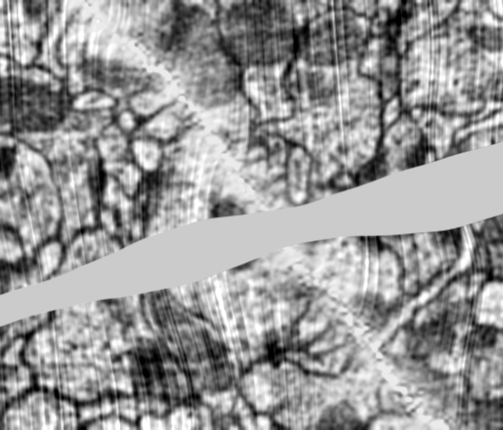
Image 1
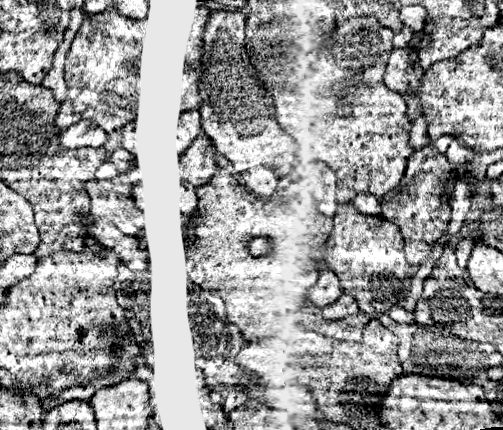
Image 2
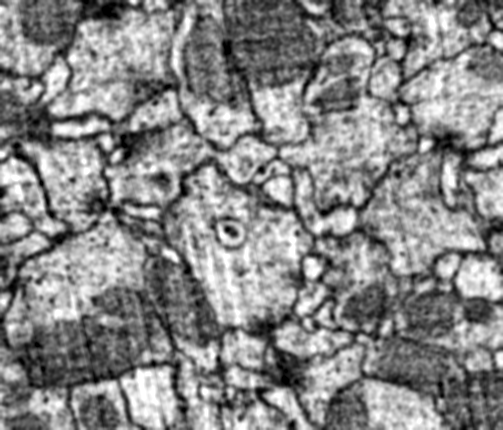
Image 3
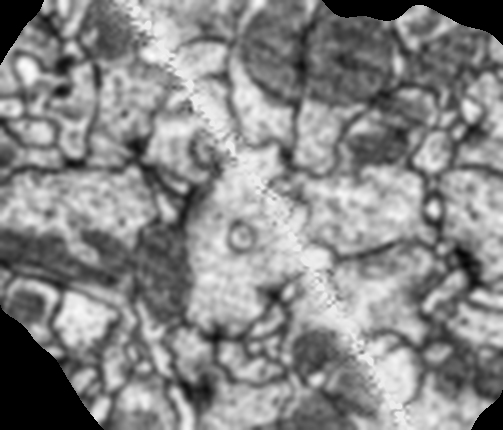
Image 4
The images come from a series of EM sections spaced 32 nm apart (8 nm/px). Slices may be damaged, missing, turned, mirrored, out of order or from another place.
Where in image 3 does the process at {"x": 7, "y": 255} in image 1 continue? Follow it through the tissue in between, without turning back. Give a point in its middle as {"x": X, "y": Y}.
{"x": 17, "y": 225}

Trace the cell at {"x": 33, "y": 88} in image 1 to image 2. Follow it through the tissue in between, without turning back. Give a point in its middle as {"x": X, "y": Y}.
{"x": 15, "y": 129}

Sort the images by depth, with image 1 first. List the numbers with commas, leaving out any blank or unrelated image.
1, 2, 4, 3

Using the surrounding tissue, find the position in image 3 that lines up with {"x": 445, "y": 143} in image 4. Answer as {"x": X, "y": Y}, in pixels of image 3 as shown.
{"x": 391, "y": 65}

